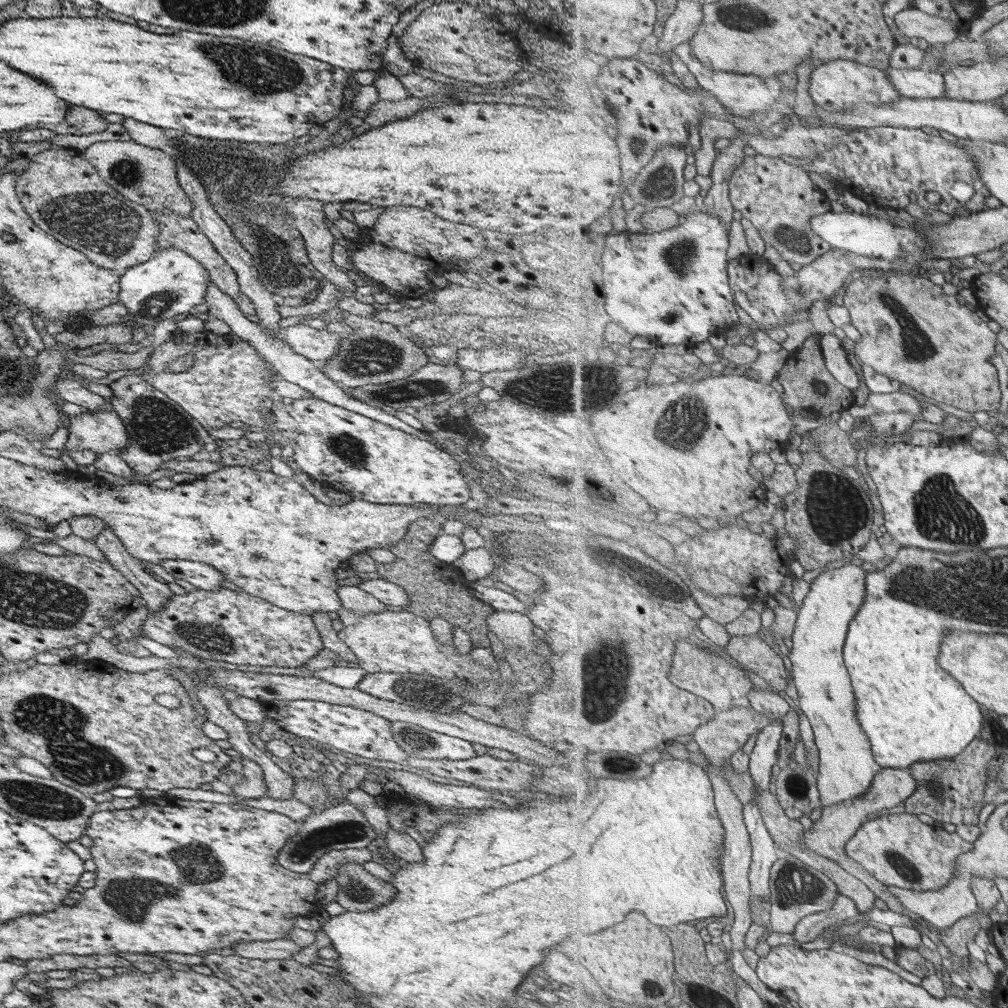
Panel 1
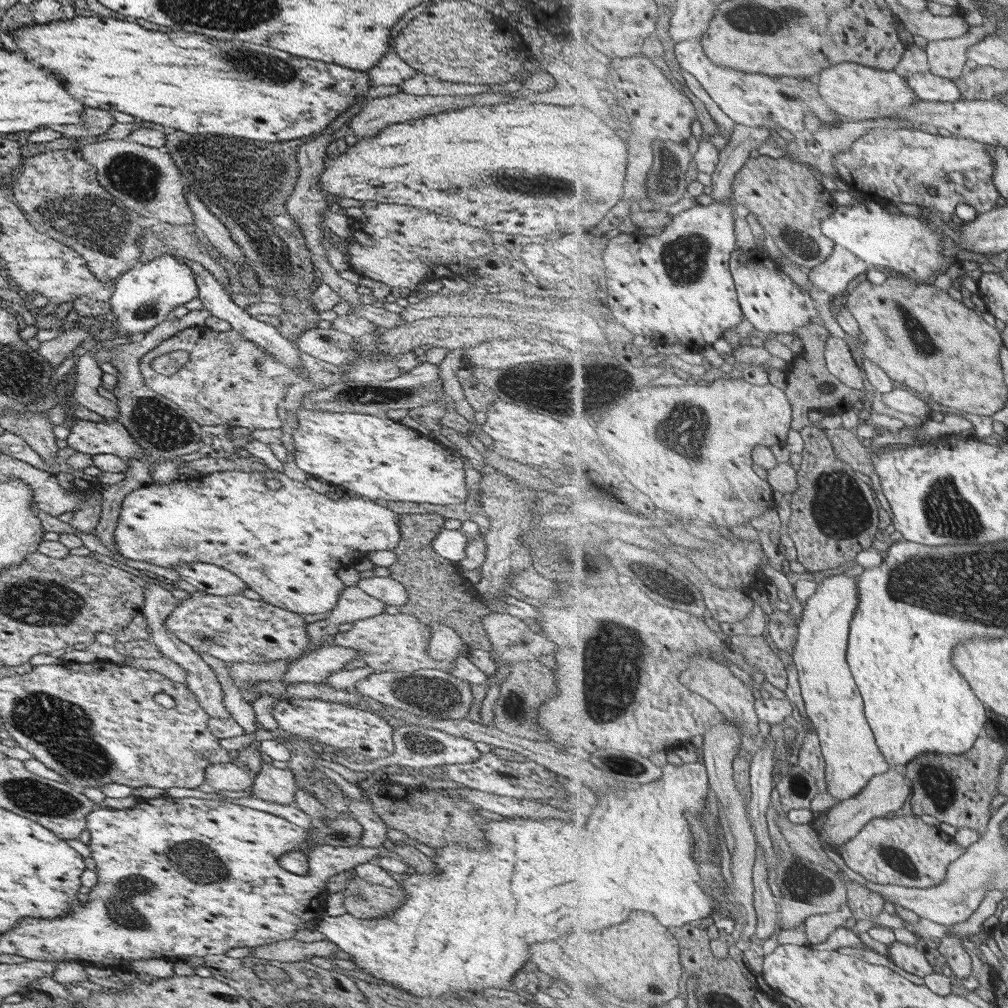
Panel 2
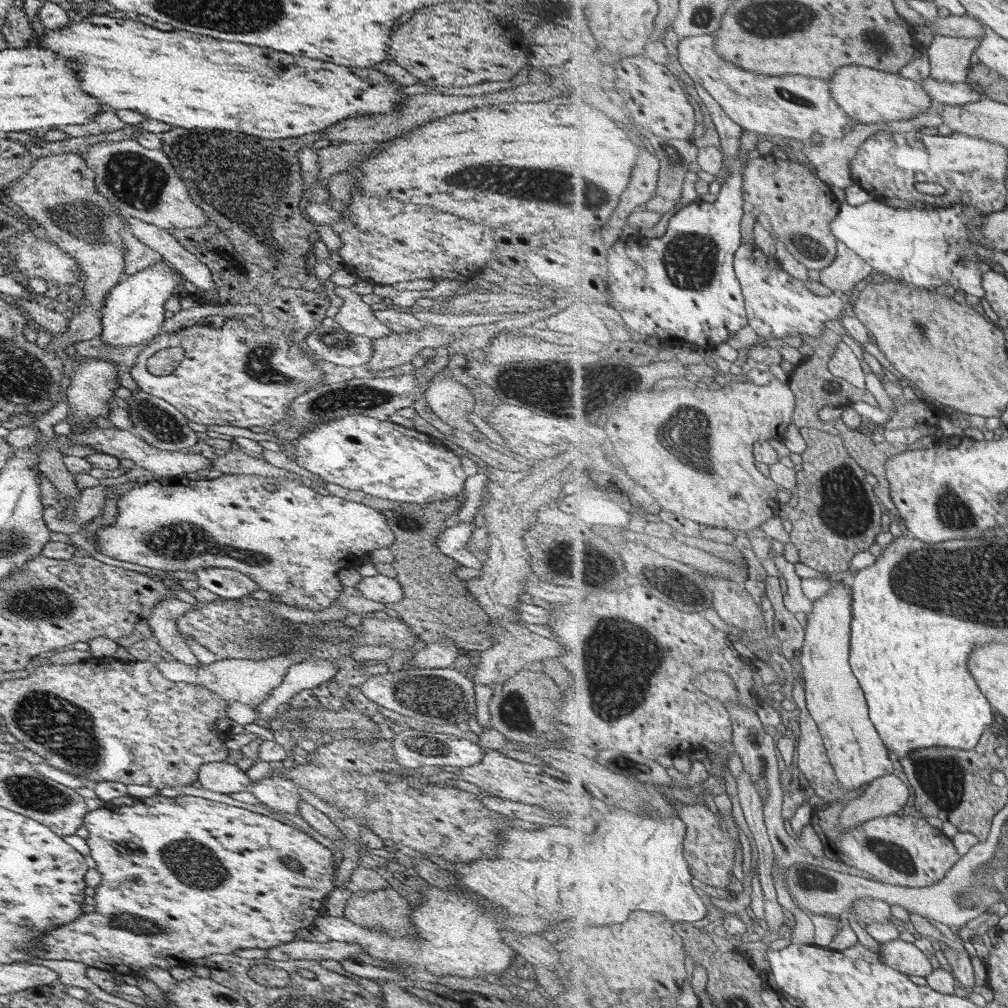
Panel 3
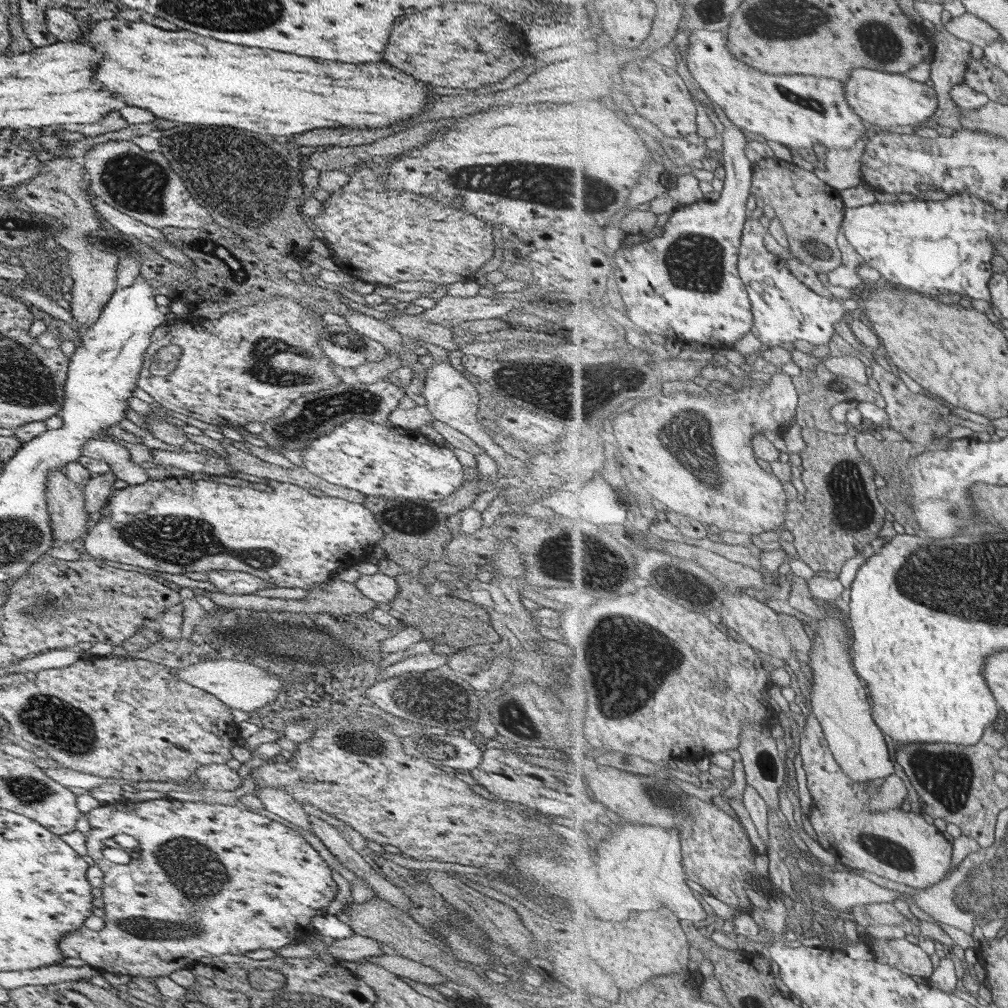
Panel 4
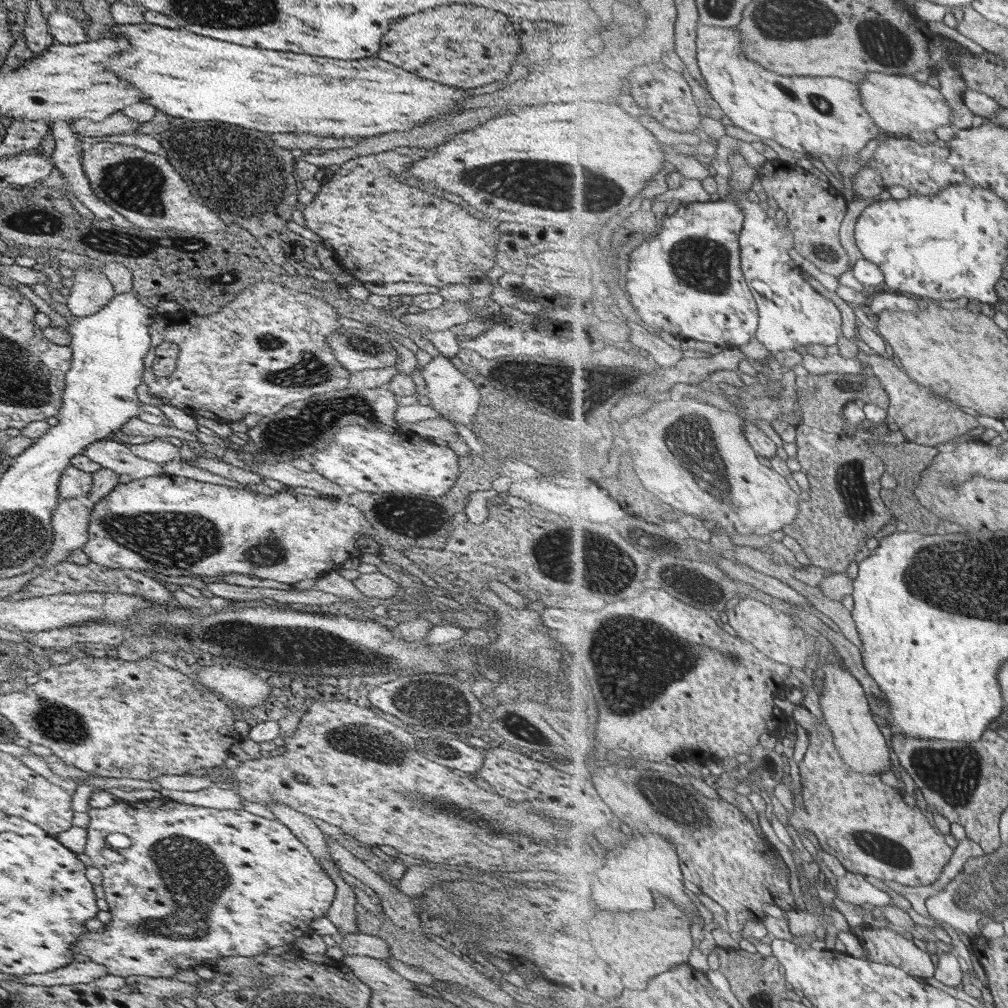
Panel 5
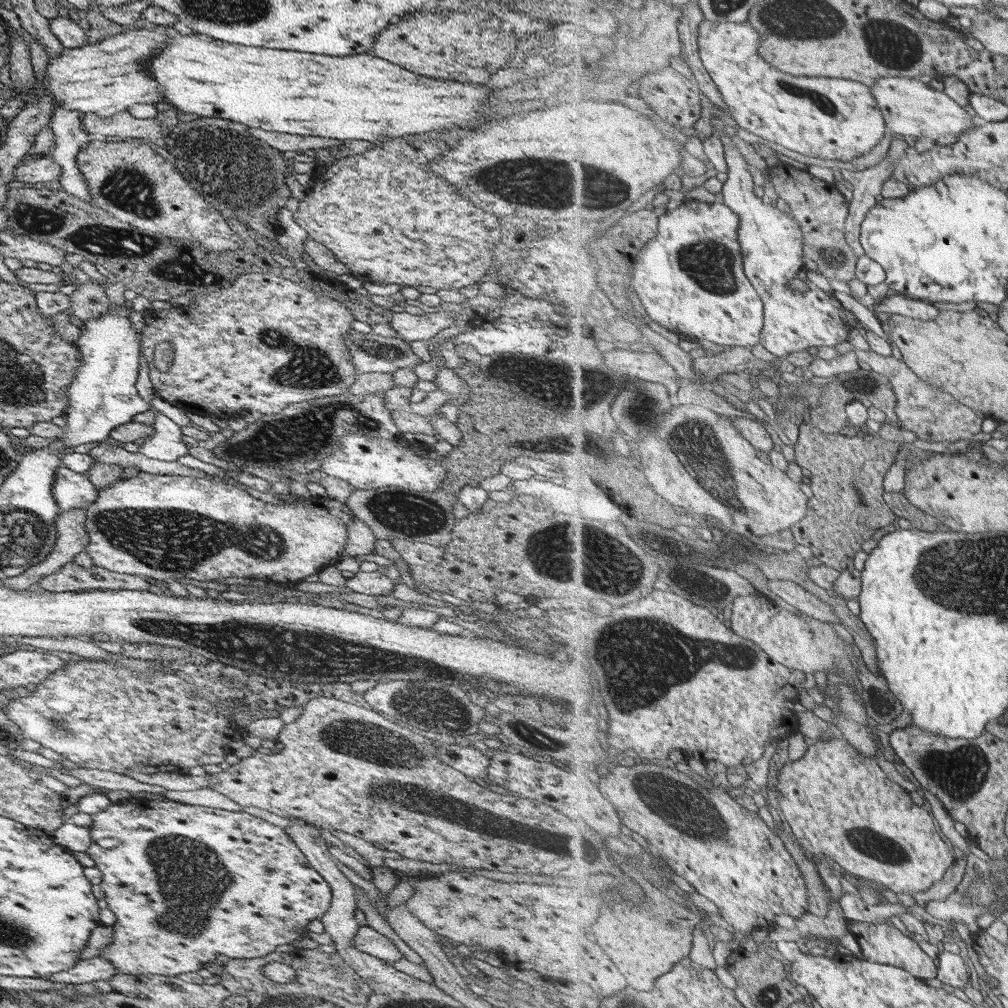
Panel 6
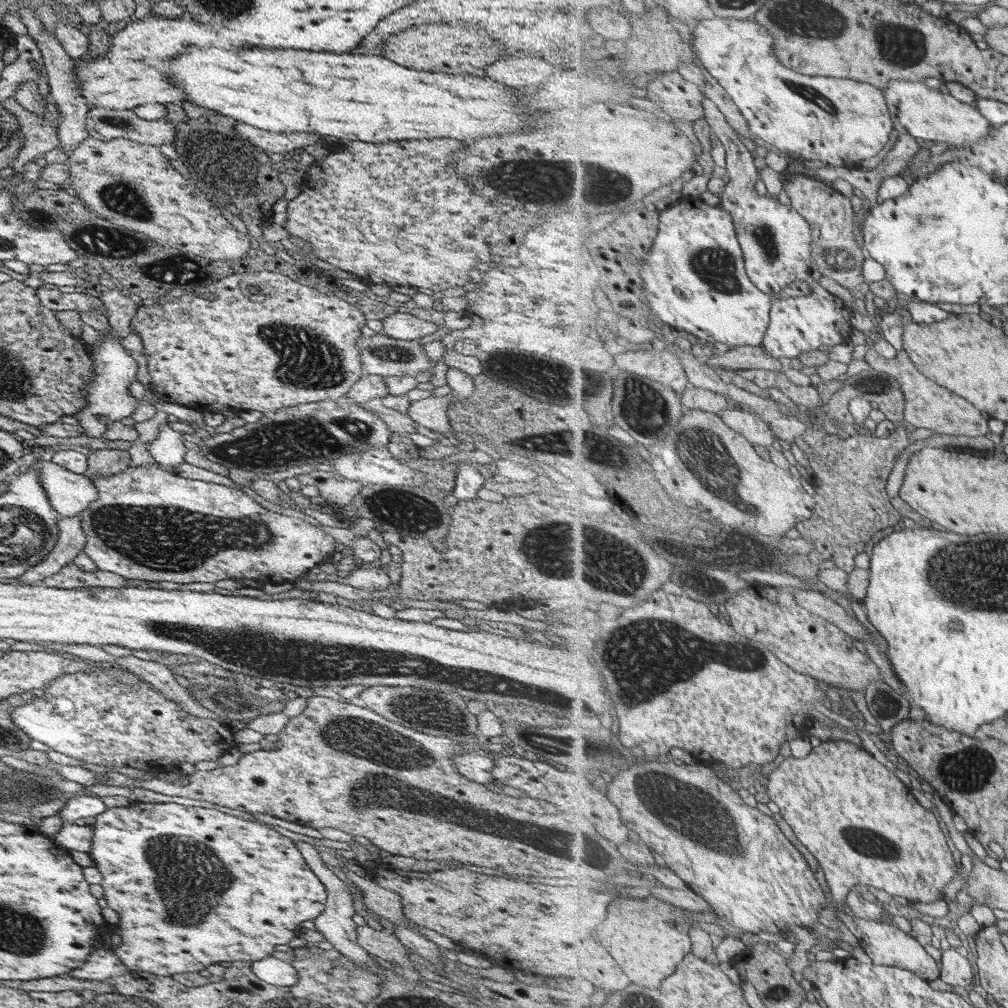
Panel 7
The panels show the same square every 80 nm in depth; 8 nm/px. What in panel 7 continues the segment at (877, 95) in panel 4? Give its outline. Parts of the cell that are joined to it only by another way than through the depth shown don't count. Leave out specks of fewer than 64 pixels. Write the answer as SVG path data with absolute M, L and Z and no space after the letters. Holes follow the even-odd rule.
M892 80L883 90L892 112L895 130L899 134L912 134L926 144L932 141L946 142L955 147L977 144L994 126L977 106L965 104L949 93L931 89L923 81Z

